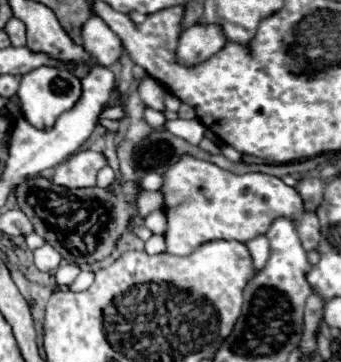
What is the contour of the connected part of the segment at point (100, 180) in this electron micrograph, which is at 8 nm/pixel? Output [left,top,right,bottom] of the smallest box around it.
[97,166,117,188]

